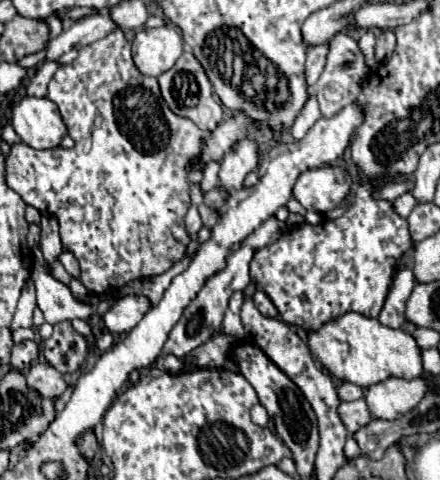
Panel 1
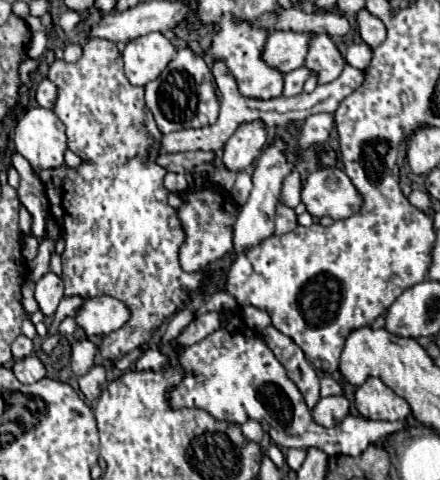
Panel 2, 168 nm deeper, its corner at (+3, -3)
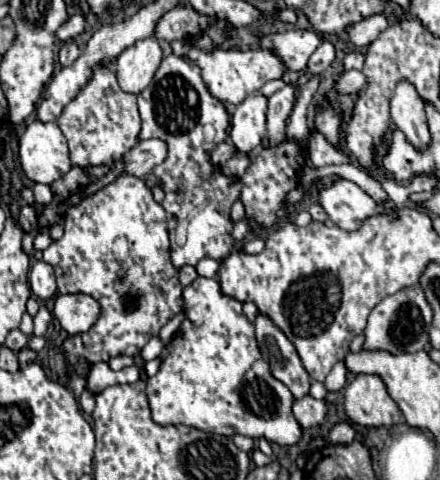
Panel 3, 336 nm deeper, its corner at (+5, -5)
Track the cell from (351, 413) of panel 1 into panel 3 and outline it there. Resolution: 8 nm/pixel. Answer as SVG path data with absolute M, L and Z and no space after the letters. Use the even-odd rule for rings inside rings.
M306 395L304 399L294 401L292 411L296 421L302 425L302 429L310 429L310 427L320 427L326 421L328 405L324 399L314 399Z

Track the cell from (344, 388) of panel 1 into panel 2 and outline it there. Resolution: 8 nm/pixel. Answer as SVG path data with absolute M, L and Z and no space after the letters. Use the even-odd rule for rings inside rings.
M330 375L322 377L320 379L320 395L322 397L328 397L328 395L340 395L342 393L342 387L338 381L334 381Z

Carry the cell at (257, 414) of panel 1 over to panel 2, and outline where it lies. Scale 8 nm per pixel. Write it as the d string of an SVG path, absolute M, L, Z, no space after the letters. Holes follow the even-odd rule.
M246 421L244 425L242 425L242 435L246 437L246 439L252 439L254 443L260 443L262 441L262 427L256 423L256 421Z

